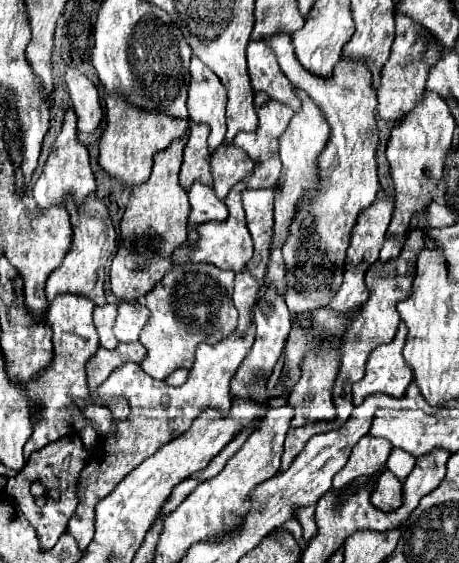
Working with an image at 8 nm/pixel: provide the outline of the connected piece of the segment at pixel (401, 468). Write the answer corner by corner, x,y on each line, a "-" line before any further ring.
394,449
394,451
390,453
390,457
388,457
386,469
392,471
400,481
404,481
406,475
410,475
414,463
416,463
416,459
414,459
410,453
406,453
406,451
402,451
402,449

